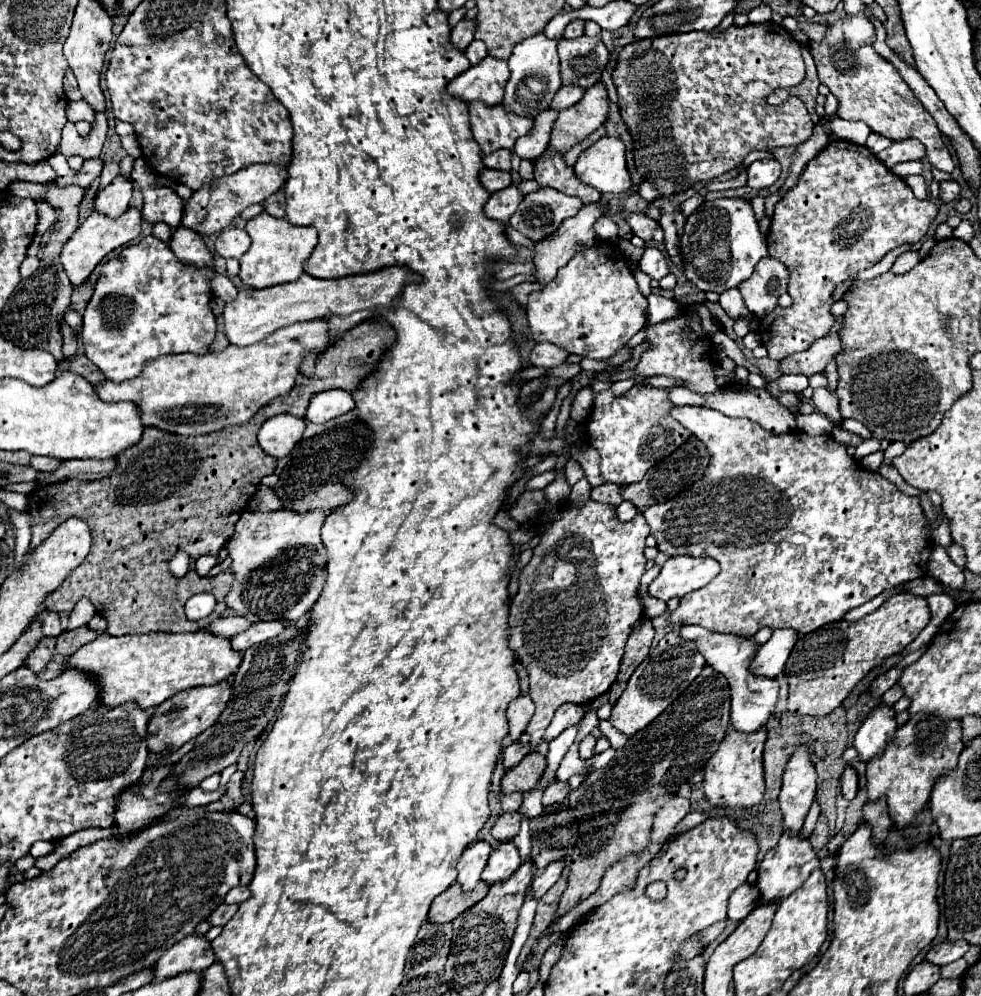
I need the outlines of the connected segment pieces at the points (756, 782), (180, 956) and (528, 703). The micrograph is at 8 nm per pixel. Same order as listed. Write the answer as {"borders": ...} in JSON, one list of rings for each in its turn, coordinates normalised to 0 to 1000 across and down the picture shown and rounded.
{"borders":[[[[749,731],[739,735],[735,749],[725,757],[717,775],[717,789],[723,807],[737,811],[766,811],[772,809],[778,801],[778,747],[782,743],[782,733],[772,733],[766,737],[755,737]]],[[[195,938],[193,942],[180,946],[174,950],[158,968],[158,982],[166,984],[191,974],[207,976],[219,966],[219,958],[215,952],[215,946],[209,940]]],[[[529,699],[523,703],[517,711],[517,723],[519,723],[519,739],[521,743],[529,743],[529,739],[535,735],[541,719],[545,715],[545,707],[539,699]]]]}

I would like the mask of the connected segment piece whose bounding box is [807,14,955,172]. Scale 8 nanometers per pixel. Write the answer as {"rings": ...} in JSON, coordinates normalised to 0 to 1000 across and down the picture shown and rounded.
{"rings":[[[872,14],[847,24],[837,42],[823,42],[837,84],[845,86],[847,94],[855,100],[853,116],[857,116],[859,120],[878,120],[892,135],[898,135],[906,141],[933,139],[943,147],[945,159],[953,169],[971,173],[973,165],[951,116],[935,100],[925,82],[916,76],[916,70],[890,50],[890,36],[892,28],[886,18],[882,14]]]}

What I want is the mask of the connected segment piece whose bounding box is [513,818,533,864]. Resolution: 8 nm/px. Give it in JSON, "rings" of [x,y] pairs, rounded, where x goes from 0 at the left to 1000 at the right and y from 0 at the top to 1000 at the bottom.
{"rings":[[[533,821],[533,825],[531,825],[531,833],[529,833],[529,839],[523,841],[523,845],[525,845],[527,851],[529,851],[531,863],[543,867],[543,861],[541,861],[541,837],[539,837],[539,823],[537,823],[537,821]]]}

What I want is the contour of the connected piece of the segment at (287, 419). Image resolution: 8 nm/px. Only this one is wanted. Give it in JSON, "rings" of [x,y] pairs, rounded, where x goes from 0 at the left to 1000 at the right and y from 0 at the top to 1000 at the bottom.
{"rings":[[[284,416],[274,420],[264,432],[264,448],[270,456],[278,460],[293,458],[299,448],[307,442],[311,434],[311,422],[297,418],[297,416]]]}

